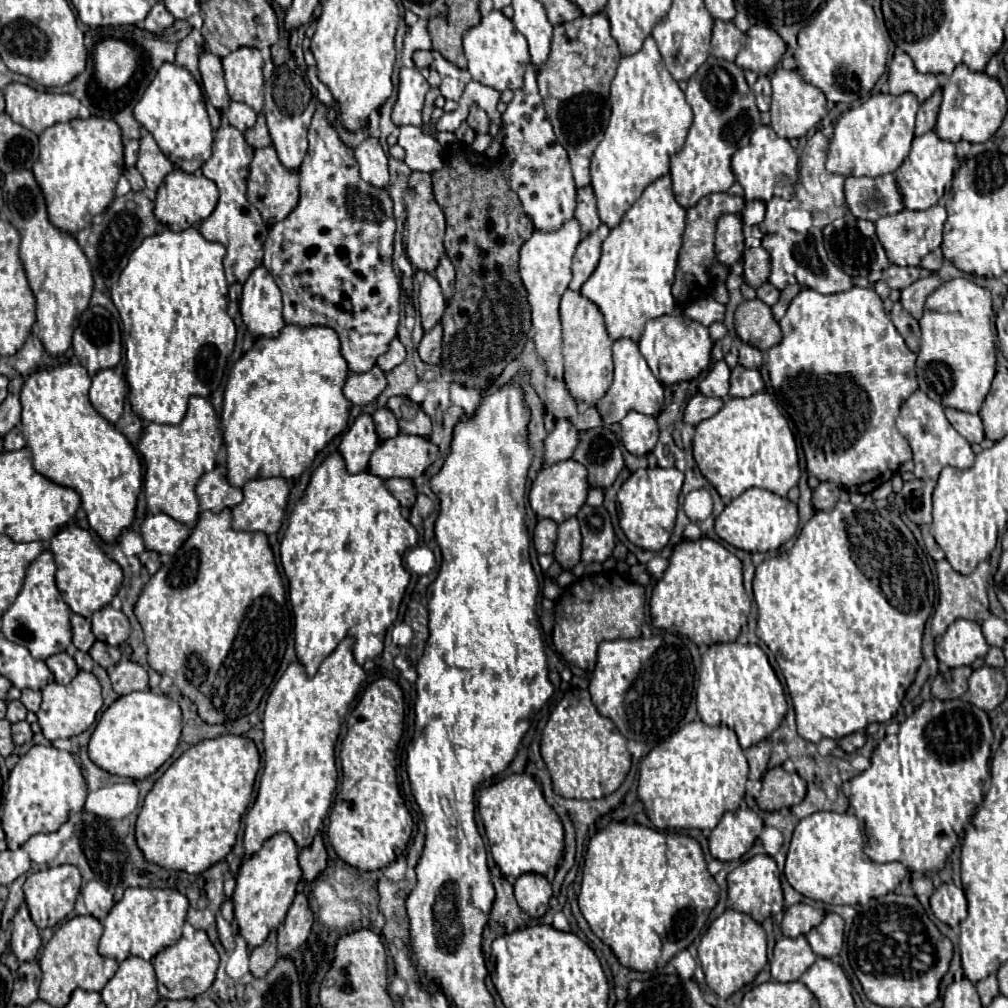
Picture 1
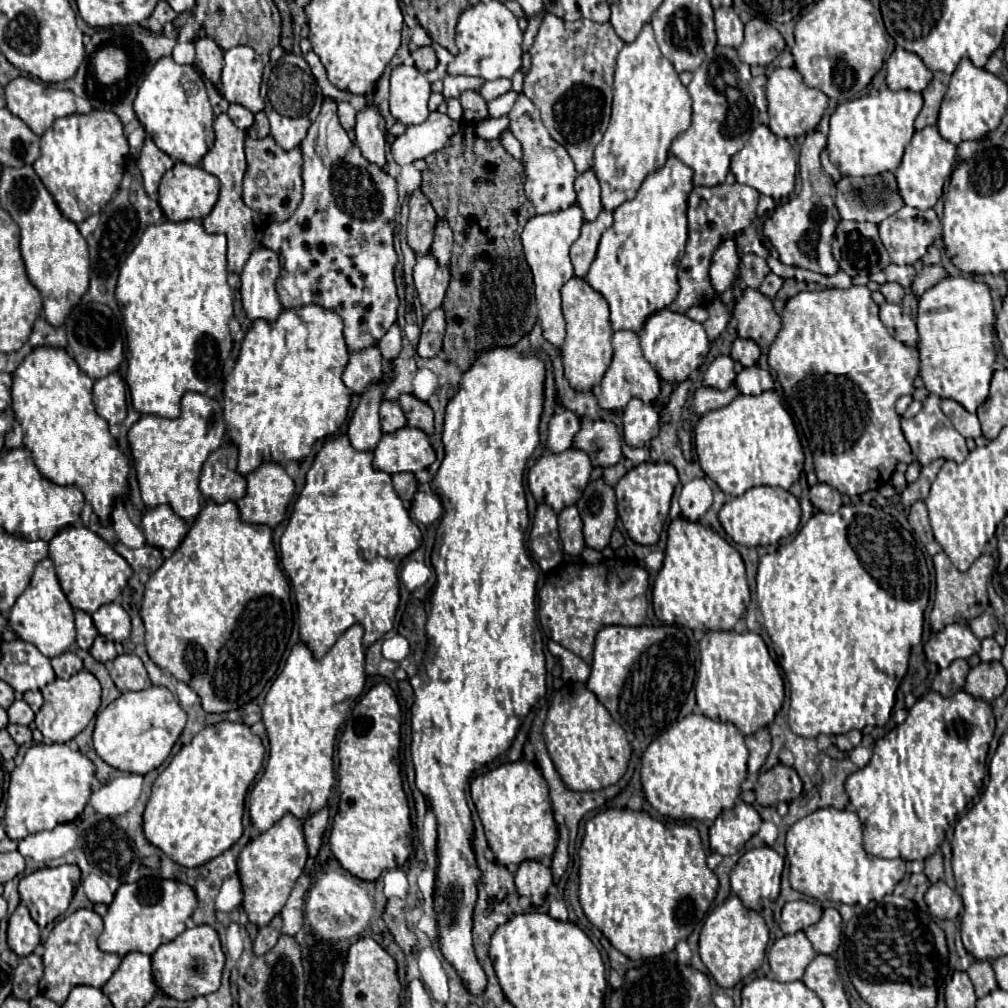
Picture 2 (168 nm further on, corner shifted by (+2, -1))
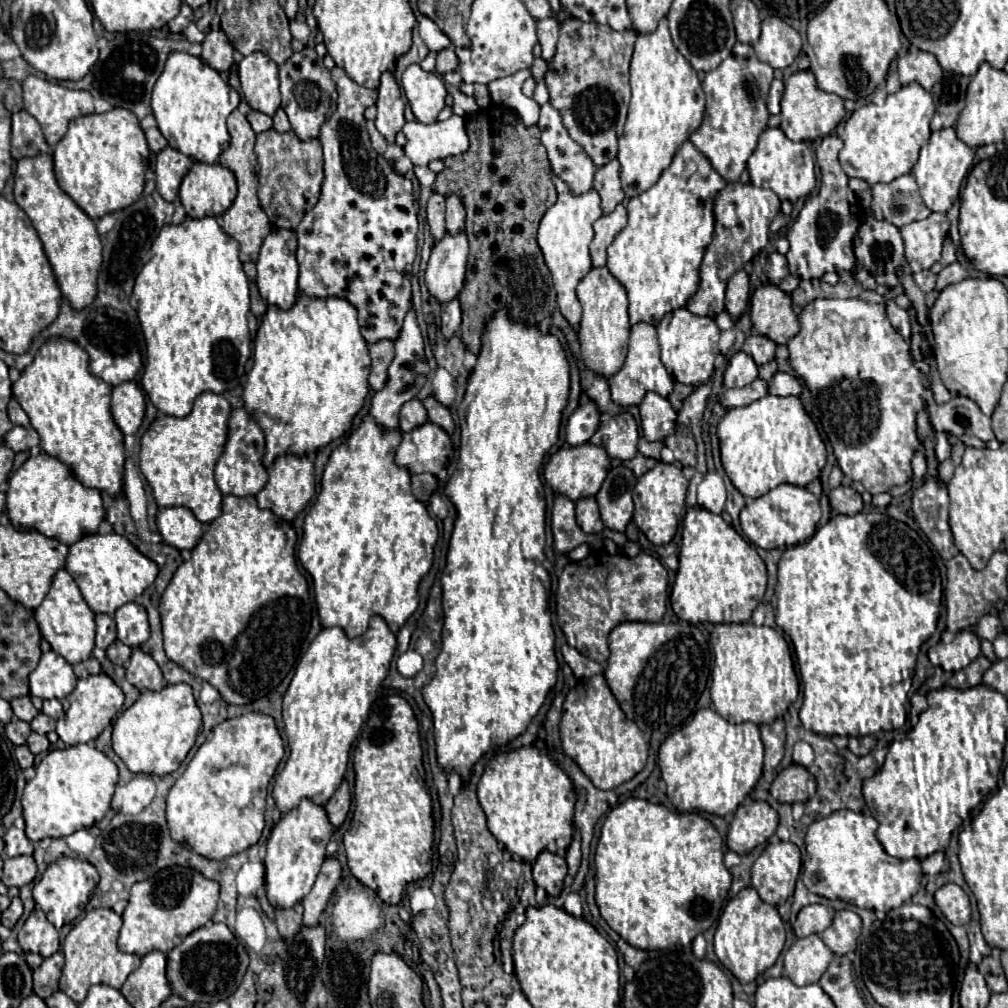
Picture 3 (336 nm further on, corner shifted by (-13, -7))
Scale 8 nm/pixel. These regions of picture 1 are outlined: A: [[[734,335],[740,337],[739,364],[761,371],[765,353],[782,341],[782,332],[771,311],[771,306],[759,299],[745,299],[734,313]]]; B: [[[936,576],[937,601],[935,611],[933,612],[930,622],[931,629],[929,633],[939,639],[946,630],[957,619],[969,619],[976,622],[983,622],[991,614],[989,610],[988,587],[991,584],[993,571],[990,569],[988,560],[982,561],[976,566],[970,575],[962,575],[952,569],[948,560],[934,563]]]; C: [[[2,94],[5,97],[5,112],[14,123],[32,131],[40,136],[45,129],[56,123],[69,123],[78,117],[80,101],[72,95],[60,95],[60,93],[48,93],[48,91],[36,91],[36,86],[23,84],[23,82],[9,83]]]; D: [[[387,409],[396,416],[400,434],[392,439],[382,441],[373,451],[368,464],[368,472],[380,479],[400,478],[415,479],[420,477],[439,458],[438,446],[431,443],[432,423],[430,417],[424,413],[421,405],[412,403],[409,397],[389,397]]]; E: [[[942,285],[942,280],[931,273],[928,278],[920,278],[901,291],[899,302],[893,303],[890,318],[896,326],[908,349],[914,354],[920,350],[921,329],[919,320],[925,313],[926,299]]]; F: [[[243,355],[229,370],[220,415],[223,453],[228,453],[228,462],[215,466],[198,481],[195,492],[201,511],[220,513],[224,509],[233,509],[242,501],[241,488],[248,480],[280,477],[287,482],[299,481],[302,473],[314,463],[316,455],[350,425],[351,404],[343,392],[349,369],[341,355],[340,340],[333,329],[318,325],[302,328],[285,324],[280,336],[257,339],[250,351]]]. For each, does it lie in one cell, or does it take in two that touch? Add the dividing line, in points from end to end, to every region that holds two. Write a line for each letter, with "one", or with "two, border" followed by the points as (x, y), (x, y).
A: two, border (740, 343), (752, 344), (764, 354)
B: one
C: one
D: two, border (400, 432), (404, 434), (418, 434), (428, 438)
E: two, border (899, 301), (901, 306), (918, 320)
F: two, border (223, 463), (226, 470), (226, 479), (232, 485), (240, 488)

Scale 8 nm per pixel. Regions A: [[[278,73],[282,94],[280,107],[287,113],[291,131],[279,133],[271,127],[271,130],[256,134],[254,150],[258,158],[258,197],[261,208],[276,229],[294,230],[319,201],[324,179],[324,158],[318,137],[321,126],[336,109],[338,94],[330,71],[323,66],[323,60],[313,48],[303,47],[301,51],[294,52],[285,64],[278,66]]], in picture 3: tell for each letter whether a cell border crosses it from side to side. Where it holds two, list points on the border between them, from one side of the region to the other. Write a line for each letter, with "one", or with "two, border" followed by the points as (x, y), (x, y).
A: two, border (291, 131), (302, 141), (314, 137), (317, 138)

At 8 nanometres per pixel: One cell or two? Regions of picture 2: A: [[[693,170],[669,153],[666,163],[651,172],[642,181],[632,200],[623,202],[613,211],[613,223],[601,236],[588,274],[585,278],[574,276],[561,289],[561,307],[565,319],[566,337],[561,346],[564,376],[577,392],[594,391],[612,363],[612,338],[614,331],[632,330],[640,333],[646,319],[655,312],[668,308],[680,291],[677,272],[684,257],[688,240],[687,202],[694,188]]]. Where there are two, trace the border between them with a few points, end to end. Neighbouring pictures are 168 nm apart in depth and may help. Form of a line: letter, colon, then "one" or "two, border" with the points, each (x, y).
A: two, border (585, 278), (607, 302), (609, 322), (615, 330)

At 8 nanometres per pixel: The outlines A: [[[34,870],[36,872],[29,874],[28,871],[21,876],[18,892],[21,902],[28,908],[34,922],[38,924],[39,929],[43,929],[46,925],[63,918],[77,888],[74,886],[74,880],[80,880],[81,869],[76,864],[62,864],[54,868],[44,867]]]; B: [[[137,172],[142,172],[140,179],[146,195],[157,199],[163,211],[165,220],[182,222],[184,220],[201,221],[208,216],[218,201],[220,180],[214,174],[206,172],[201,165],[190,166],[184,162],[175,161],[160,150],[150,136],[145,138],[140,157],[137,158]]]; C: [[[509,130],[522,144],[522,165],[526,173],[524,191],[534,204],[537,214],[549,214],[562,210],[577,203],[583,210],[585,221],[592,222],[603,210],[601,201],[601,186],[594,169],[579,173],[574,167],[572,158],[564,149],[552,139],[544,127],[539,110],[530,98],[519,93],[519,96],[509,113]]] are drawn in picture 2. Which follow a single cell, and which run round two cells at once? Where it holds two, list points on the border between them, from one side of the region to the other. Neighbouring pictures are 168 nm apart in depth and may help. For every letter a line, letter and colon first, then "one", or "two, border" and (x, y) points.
A: one
B: two, border (175, 161), (160, 178), (157, 198)
C: two, border (578, 172), (574, 181), (577, 202)

